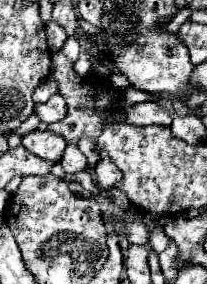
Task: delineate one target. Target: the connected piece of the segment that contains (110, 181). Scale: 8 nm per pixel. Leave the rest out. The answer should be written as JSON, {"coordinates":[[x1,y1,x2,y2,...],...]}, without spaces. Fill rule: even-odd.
{"coordinates":[[100,161,98,163,98,185,100,189,112,189,116,185,116,181,122,179,122,173,118,173,118,167,114,167,112,161]]}

